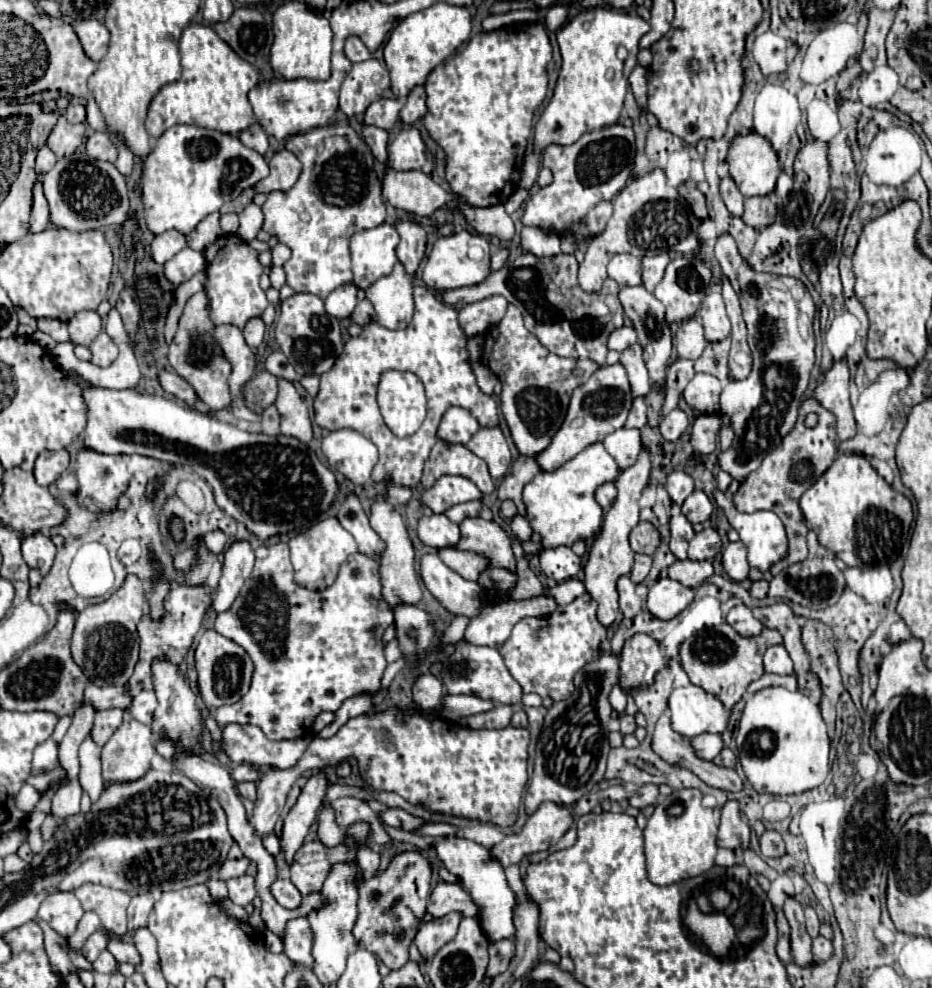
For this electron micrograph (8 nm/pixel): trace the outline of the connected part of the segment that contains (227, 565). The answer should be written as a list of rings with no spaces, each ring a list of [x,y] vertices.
[[[235,541],[225,551],[223,575],[219,579],[219,587],[213,601],[213,609],[217,613],[231,609],[235,597],[239,595],[239,589],[243,587],[245,579],[251,575],[253,565],[255,565],[255,555],[247,541]]]

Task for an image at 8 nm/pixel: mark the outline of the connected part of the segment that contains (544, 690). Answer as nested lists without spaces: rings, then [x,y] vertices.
[[[583,593],[573,603],[557,607],[547,617],[525,617],[515,623],[511,637],[499,649],[509,673],[523,687],[523,693],[537,693],[563,701],[573,693],[575,673],[599,653],[599,645],[607,637],[607,627],[597,619],[597,605],[589,593]]]

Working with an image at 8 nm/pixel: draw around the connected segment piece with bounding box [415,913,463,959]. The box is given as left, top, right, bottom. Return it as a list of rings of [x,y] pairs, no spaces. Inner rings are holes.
[[[449,913],[441,919],[423,923],[417,937],[415,937],[415,945],[421,953],[421,957],[431,959],[447,941],[451,941],[459,929],[461,919],[463,919],[461,913]]]

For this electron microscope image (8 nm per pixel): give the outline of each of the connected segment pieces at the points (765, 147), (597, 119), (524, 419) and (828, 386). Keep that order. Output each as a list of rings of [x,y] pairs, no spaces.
[[[755,131],[733,139],[727,163],[733,181],[745,197],[771,193],[781,173],[777,153],[771,149],[771,143]]]
[[[597,7],[595,11],[581,11],[573,19],[569,19],[559,31],[557,31],[557,43],[561,49],[563,65],[559,71],[559,79],[555,85],[555,93],[545,107],[541,119],[535,125],[535,151],[543,151],[547,145],[573,145],[583,133],[591,129],[601,129],[607,125],[615,125],[625,101],[627,93],[627,77],[625,77],[625,63],[621,63],[615,55],[617,47],[623,45],[629,49],[631,55],[631,69],[637,65],[637,41],[649,31],[649,23],[641,17],[631,17],[627,13],[609,9],[609,7]]]
[[[515,305],[507,307],[505,317],[497,327],[489,331],[489,337],[493,343],[491,347],[483,349],[481,361],[501,379],[503,391],[499,395],[499,401],[513,443],[521,455],[537,457],[543,449],[547,449],[551,437],[555,437],[559,431],[559,425],[563,425],[573,389],[583,385],[601,365],[595,365],[591,359],[581,361],[551,355],[547,347],[543,347],[539,339],[525,329],[523,317]]]
[[[837,361],[827,373],[825,379],[813,391],[813,399],[819,401],[827,411],[837,419],[837,433],[841,441],[855,437],[855,417],[849,403],[849,369],[847,361]]]

